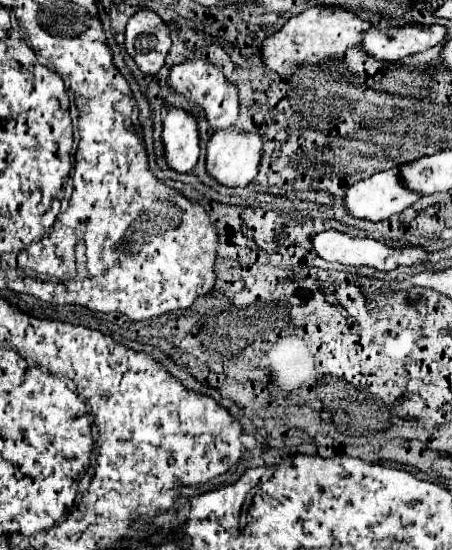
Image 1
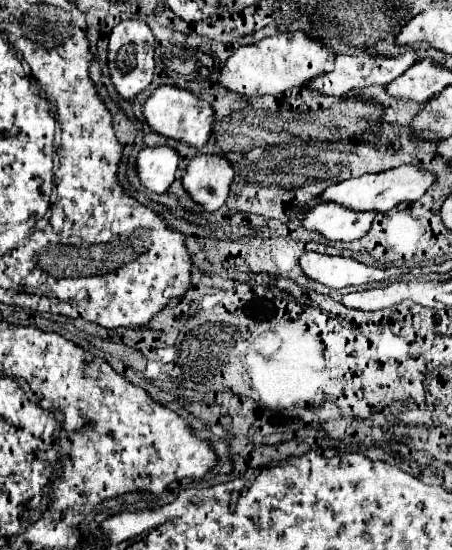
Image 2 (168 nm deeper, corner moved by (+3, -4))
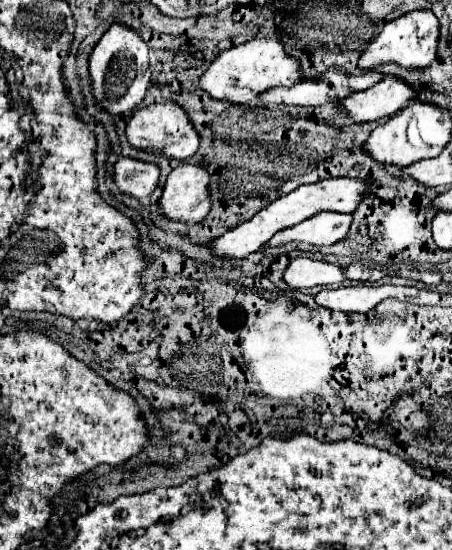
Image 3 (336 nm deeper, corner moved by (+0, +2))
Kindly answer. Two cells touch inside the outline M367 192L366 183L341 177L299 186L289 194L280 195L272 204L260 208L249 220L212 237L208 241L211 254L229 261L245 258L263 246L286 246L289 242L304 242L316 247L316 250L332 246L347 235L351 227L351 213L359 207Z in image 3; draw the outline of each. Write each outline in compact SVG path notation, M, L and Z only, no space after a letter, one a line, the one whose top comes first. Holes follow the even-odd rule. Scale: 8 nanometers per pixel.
M341 177L323 179L320 182L299 186L289 194L280 195L272 201L272 204L260 208L249 220L227 229L219 236L212 237L208 241L211 254L217 258L226 258L228 261L233 258L245 258L251 252L255 253L263 247L276 232L295 227L296 224L303 223L303 220L311 219L321 212L351 214L359 207L360 201L367 195L367 192L366 183L358 179Z
M321 212L295 227L276 232L264 246L279 247L289 245L289 242L304 242L319 250L343 240L351 227L351 220L351 214Z

